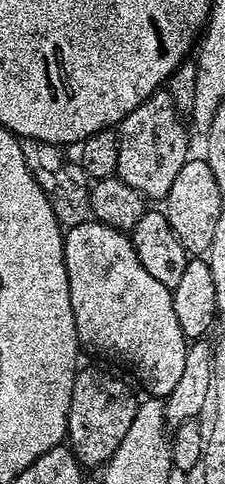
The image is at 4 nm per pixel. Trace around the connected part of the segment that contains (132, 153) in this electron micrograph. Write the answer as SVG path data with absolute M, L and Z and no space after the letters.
M167 90L154 92L149 98L145 98L145 102L141 102L141 106L137 106L137 110L133 110L117 126L119 149L115 176L148 201L166 201L169 186L173 186L181 166L185 166L189 159L188 125L183 125L182 122L184 121L175 111L173 98Z

